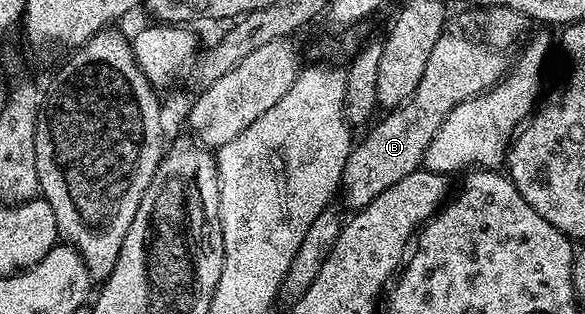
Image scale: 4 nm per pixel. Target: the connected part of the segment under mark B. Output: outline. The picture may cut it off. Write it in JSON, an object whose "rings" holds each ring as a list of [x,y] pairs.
{"rings":[[[444,31],[438,42],[434,42],[434,50],[430,50],[422,82],[418,82],[411,98],[400,107],[391,109],[385,120],[377,119],[367,129],[368,137],[361,144],[359,141],[348,155],[342,197],[349,204],[349,209],[366,207],[378,198],[378,194],[382,194],[382,190],[386,190],[386,186],[394,186],[394,182],[406,178],[406,174],[417,171],[425,163],[434,134],[438,134],[442,122],[446,122],[446,114],[450,114],[454,106],[481,96],[504,79],[504,56],[503,51],[489,46],[483,39],[475,40],[464,32]]]}

